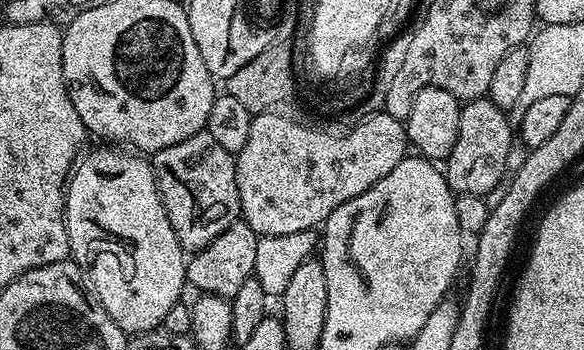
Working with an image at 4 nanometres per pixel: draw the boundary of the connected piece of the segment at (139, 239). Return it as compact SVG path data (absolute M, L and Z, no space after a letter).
M99 145L96 151L89 151L76 162L67 181L70 258L82 269L94 298L121 330L142 333L162 328L165 313L184 298L187 259L173 225L169 225L151 159L119 145Z

